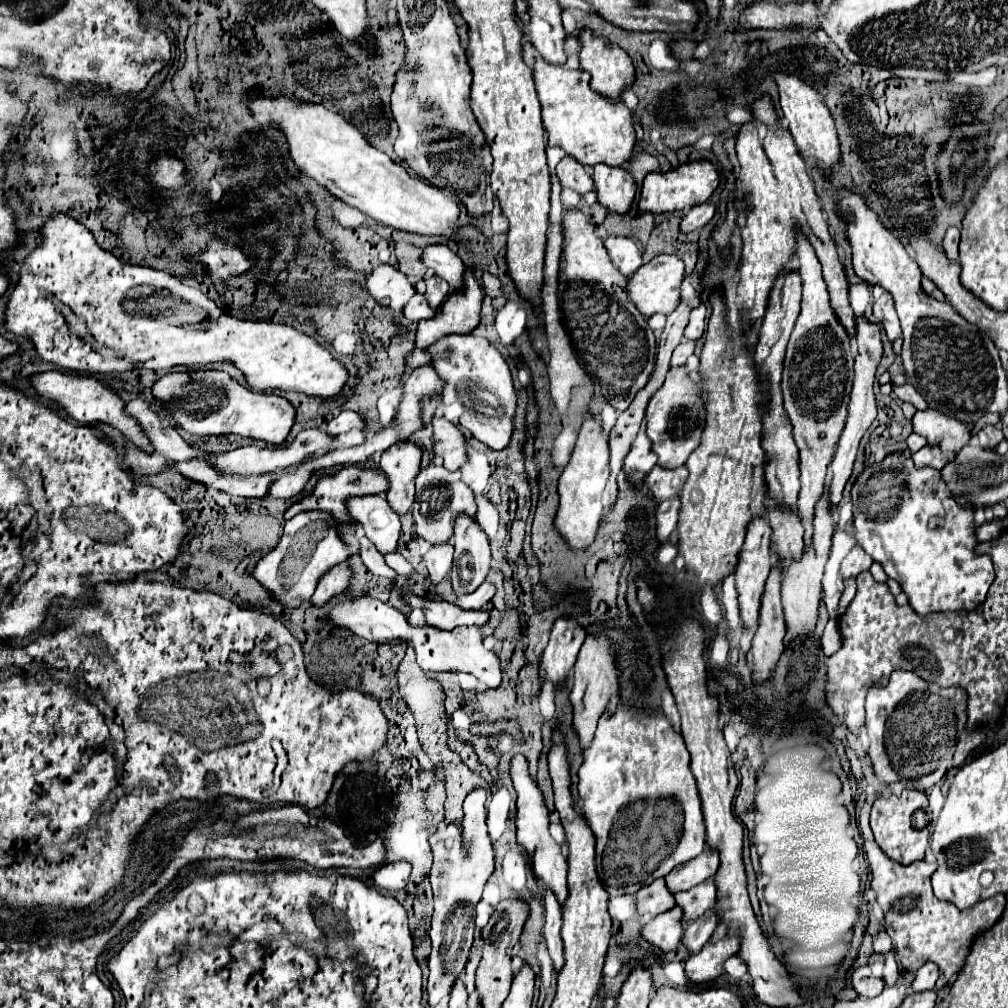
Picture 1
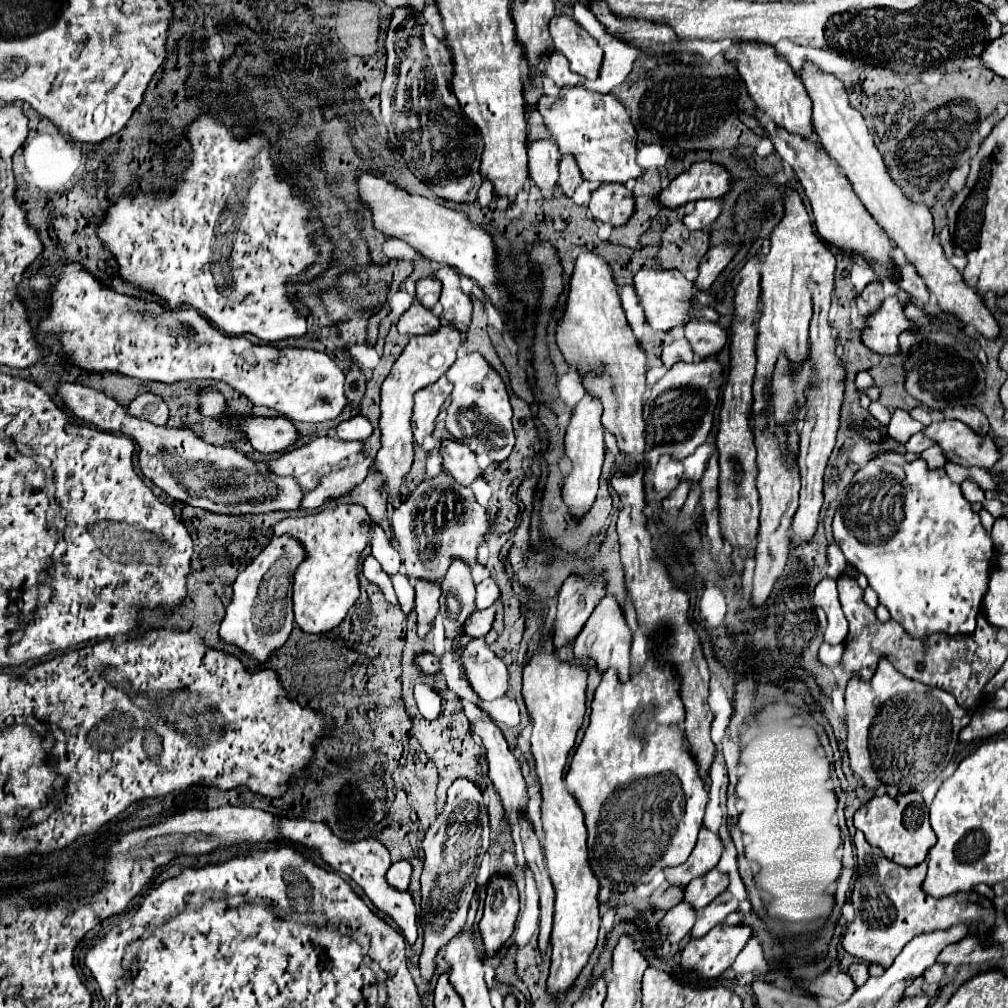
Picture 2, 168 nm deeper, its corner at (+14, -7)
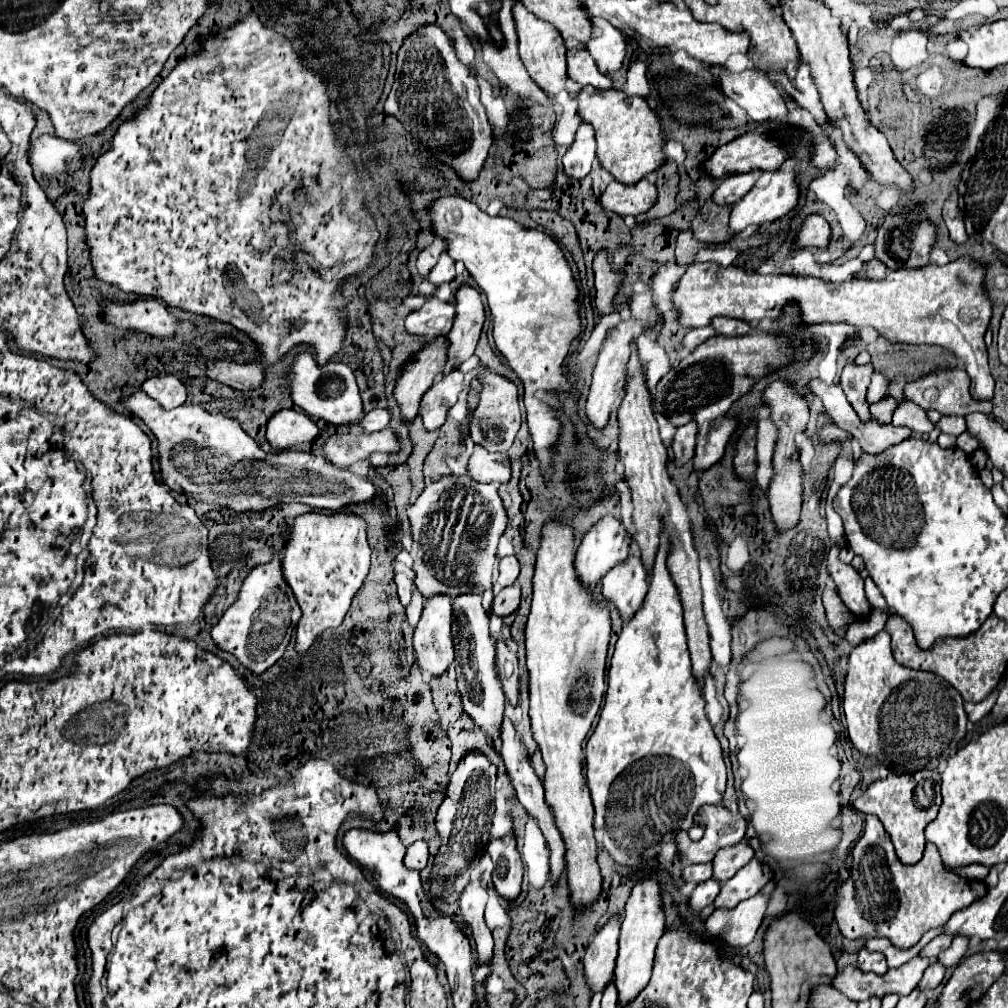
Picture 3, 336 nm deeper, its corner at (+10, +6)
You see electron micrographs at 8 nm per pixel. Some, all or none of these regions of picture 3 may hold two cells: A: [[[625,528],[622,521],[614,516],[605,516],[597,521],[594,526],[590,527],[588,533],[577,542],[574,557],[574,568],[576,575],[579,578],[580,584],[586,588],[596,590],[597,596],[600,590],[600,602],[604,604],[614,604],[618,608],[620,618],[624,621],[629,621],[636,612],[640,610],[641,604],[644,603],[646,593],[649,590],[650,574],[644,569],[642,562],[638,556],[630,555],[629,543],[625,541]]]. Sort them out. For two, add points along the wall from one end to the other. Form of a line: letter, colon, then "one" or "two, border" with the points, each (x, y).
A: two, border (629, 554), (624, 561), (615, 565), (601, 579), (597, 588)

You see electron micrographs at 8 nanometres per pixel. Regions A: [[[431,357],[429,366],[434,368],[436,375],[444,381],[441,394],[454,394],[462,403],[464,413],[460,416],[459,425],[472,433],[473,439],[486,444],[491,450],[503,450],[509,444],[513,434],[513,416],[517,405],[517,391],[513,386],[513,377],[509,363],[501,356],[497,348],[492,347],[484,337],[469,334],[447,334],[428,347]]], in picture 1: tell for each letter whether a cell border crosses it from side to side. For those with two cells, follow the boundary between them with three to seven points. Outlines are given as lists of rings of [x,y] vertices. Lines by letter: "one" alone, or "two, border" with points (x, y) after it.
A: one

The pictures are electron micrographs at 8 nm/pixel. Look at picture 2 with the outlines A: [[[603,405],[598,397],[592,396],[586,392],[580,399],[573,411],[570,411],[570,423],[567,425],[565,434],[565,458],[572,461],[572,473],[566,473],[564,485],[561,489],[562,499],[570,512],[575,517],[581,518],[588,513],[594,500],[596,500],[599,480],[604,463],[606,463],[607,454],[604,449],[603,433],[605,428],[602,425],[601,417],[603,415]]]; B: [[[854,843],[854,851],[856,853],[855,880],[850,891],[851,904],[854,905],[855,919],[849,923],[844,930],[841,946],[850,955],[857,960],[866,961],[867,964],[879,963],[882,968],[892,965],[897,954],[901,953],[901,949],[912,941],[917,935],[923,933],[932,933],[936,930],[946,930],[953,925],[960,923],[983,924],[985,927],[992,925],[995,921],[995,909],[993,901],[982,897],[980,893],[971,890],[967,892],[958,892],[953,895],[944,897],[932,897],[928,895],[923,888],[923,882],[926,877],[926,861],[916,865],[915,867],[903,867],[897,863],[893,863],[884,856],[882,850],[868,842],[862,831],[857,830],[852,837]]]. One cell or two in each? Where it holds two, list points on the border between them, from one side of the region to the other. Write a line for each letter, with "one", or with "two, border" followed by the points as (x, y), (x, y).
A: one
B: one

